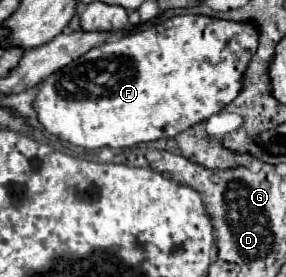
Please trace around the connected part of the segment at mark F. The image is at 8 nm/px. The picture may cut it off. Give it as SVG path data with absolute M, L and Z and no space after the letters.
M176 16L170 18L158 26L152 26L144 32L138 34L130 34L130 36L122 36L118 40L106 40L106 44L100 44L96 48L92 48L90 52L86 52L84 56L80 56L78 60L70 62L68 66L64 66L62 70L50 74L46 80L40 82L40 90L34 98L34 108L38 114L38 122L56 138L66 140L74 146L82 146L86 150L96 150L96 148L130 148L142 142L152 142L152 140L160 140L160 138L172 138L178 132L184 132L186 128L208 120L212 114L218 114L220 110L226 108L226 104L230 104L230 100L234 100L234 96L238 96L238 88L242 88L242 68L246 68L246 60L250 60L250 56L254 54L254 48L258 48L258 36L254 36L254 24L234 24L230 20L218 20L218 18L208 18L208 16Z

